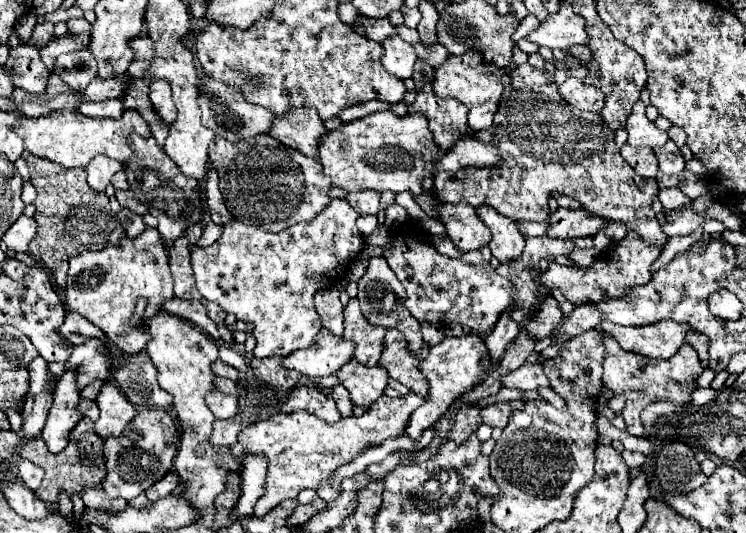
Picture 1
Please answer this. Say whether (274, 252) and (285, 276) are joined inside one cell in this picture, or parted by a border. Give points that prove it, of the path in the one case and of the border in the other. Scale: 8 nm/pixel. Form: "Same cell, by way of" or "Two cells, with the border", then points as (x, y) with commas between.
Same cell, by way of (278, 265)

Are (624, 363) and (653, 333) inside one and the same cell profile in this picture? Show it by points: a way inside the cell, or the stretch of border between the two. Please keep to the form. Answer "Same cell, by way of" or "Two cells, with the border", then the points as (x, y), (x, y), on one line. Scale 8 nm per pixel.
Two cells, with the border (603, 334), (610, 335), (614, 340), (617, 340), (617, 343), (626, 352), (653, 359), (667, 360), (675, 356), (675, 353), (686, 344)

